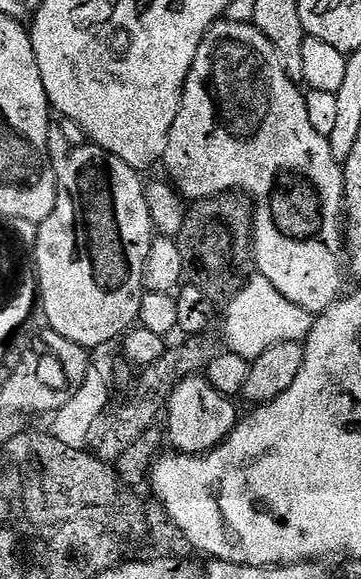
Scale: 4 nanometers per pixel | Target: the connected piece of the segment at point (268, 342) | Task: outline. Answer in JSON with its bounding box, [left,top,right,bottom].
[226,278,313,361]

